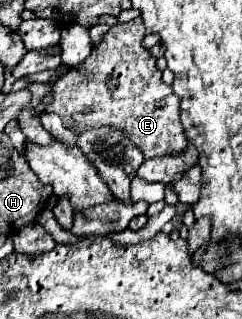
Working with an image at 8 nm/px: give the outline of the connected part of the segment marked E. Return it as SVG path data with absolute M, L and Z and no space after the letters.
M141 18L111 26L103 40L93 44L91 54L53 84L53 100L47 104L45 114L59 114L63 124L75 134L87 128L119 128L123 138L129 138L143 152L145 160L179 156L187 148L187 138L179 122L179 98L161 80L155 58L141 44L143 36L145 26Z

